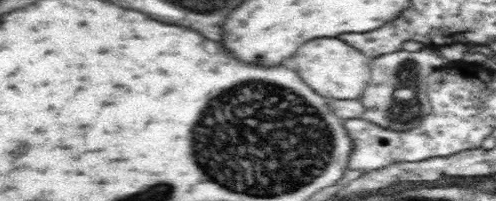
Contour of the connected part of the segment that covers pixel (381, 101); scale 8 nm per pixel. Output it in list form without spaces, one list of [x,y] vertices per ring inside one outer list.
[[[428,46],[416,52],[408,50],[390,52],[372,59],[371,62],[371,79],[358,99],[364,107],[359,117],[362,120],[372,121],[382,128],[394,128],[394,132],[416,128],[431,111],[430,100],[426,95],[427,79],[437,68],[446,67],[450,62],[438,56],[435,50]]]

